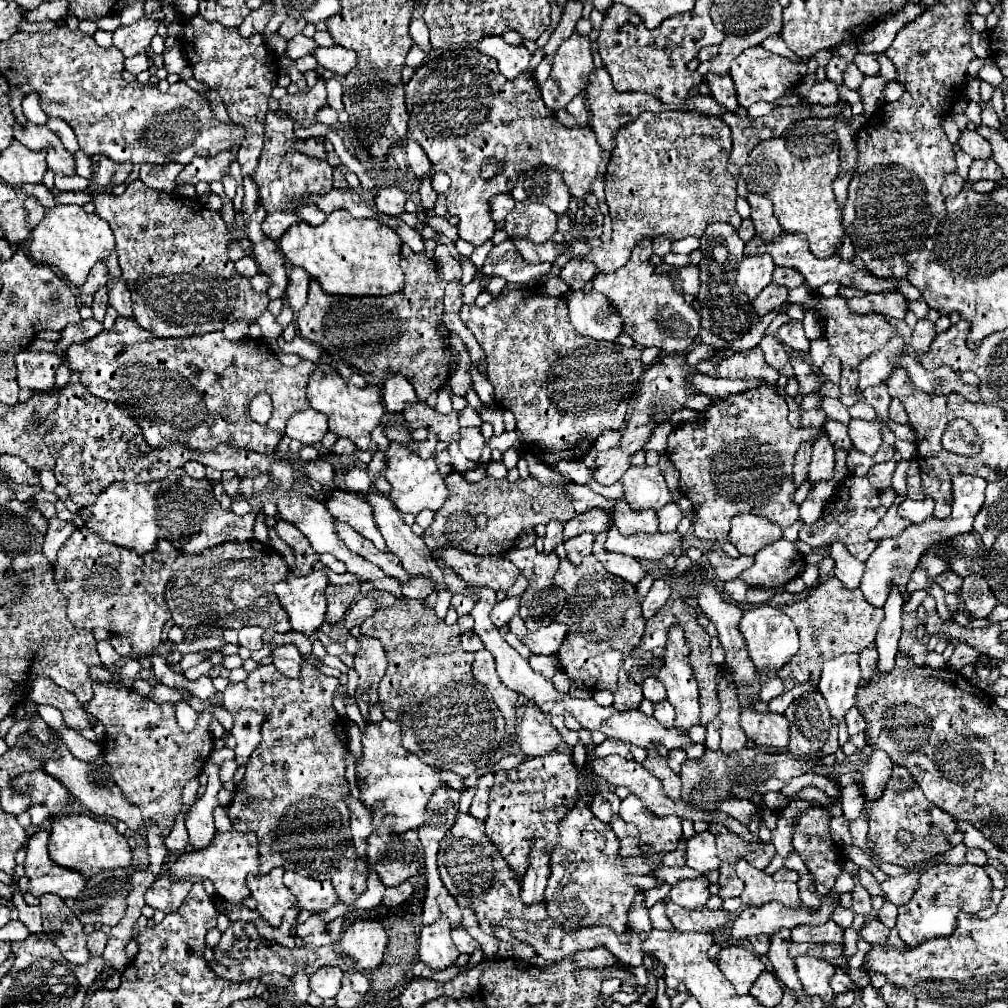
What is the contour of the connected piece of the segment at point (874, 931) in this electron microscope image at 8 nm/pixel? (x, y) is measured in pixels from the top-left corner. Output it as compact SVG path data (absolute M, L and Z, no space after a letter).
M872 921L872 923L868 923L868 925L864 925L862 929L860 929L860 935L868 941L868 943L872 943L872 945L888 945L888 935L890 935L890 929L884 925L884 923L880 923L880 921Z

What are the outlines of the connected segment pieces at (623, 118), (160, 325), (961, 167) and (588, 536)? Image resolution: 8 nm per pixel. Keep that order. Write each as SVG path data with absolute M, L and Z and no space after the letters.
M594 69L590 75L588 75L588 85L584 89L584 97L586 97L586 105L590 109L590 125L596 133L596 141L600 145L600 149L610 155L614 151L614 137L616 137L616 131L628 123L632 123L640 113L644 111L652 111L652 113L660 113L662 111L662 103L658 103L652 95L642 95L642 93L618 93L614 91L612 87L612 79L608 75L606 69Z
M136 179L122 195L98 191L94 197L94 207L98 217L110 225L116 237L118 261L130 289L134 319L154 337L178 339L222 331L226 323L250 323L266 311L270 301L268 295L256 295L250 281L234 271L234 263L228 257L228 227L224 225L220 213L206 209L200 199L186 199L180 195L172 197L168 193L154 191Z
M959 150L955 153L957 173L967 182L968 181L968 172L971 164L974 159L968 154L964 153L962 150Z
M582 533L582 535L574 537L574 539L568 539L564 545L566 545L566 553L568 553L570 563L572 565L580 565L582 559L592 553L594 535L592 533Z

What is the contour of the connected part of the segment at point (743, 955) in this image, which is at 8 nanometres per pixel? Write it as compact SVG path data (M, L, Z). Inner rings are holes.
M740 945L724 947L718 957L718 967L722 975L736 987L738 995L748 995L752 983L764 971L764 963Z

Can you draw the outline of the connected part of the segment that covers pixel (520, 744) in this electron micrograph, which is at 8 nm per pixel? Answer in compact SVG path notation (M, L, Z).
M528 707L526 715L520 719L520 735L514 739L514 747L524 751L526 755L540 757L548 755L554 749L564 747L564 739L560 733L546 721L546 715L538 711L538 707Z

